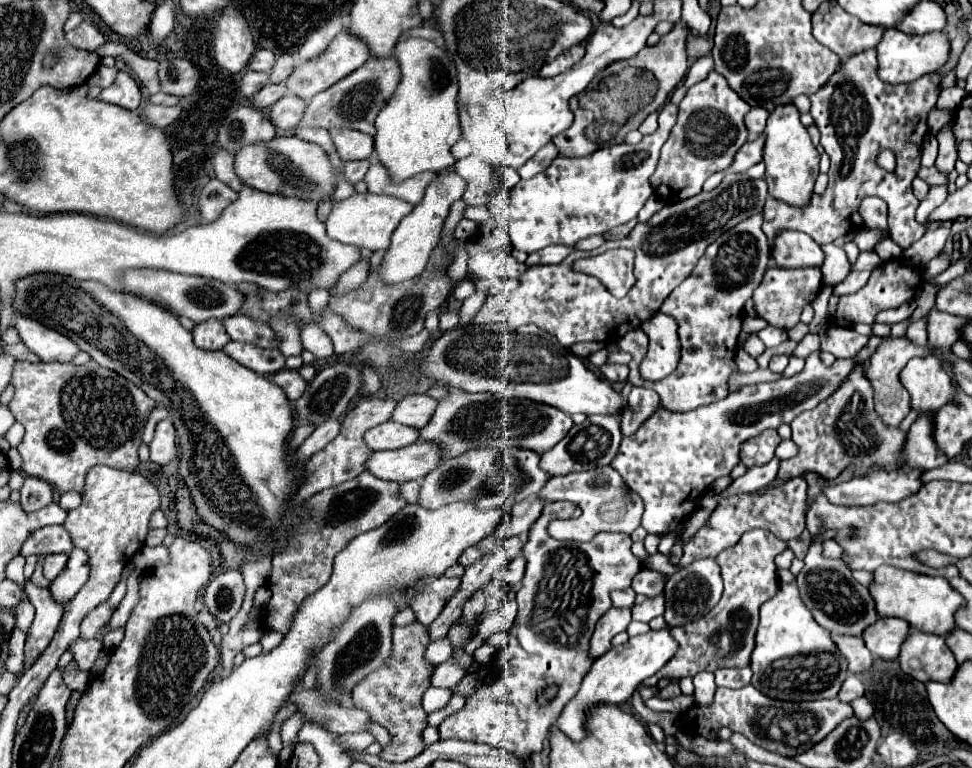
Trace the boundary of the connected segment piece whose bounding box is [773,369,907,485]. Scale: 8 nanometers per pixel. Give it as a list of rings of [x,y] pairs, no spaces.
[[[855,369],[851,377],[819,407],[803,411],[791,421],[793,441],[799,447],[799,455],[781,461],[779,475],[773,485],[779,485],[791,477],[799,477],[805,471],[815,471],[833,481],[843,471],[851,469],[853,477],[863,477],[873,471],[895,471],[903,465],[903,441],[907,433],[899,427],[887,427],[879,415],[875,415],[873,387],[863,377],[861,369]]]

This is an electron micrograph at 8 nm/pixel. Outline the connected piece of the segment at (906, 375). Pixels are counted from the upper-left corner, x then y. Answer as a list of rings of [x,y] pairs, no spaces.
[[[935,355],[911,359],[901,371],[901,383],[911,395],[911,407],[919,413],[938,411],[955,396],[950,377],[943,373]]]

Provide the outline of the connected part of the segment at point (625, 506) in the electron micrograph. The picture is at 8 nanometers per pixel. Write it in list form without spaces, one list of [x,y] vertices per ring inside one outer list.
[[[609,465],[591,471],[551,477],[541,489],[539,497],[547,501],[573,501],[582,509],[582,515],[576,519],[553,520],[548,526],[551,537],[560,541],[589,541],[599,531],[633,533],[641,525],[643,503],[635,493],[627,491],[619,479],[619,473]]]

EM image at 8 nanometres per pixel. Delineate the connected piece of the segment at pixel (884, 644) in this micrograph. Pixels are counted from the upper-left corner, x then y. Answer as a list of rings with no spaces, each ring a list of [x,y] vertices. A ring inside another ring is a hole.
[[[879,617],[867,631],[863,631],[861,639],[867,643],[867,649],[885,661],[893,661],[899,655],[899,647],[909,633],[909,623],[897,617]]]

